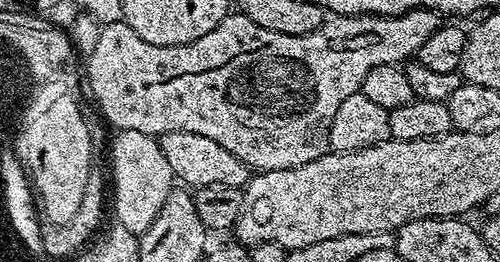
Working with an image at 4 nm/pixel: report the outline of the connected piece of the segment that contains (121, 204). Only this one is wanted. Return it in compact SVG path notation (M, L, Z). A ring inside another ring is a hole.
M121 130L114 135L116 138L110 139L109 153L111 152L111 172L109 168L109 178L115 181L115 218L114 221L120 226L129 228L129 232L135 235L144 234L153 224L157 212L161 212L161 204L169 196L173 189L173 179L169 163L165 161L165 156L161 153L158 141L152 135L133 132L132 130Z

